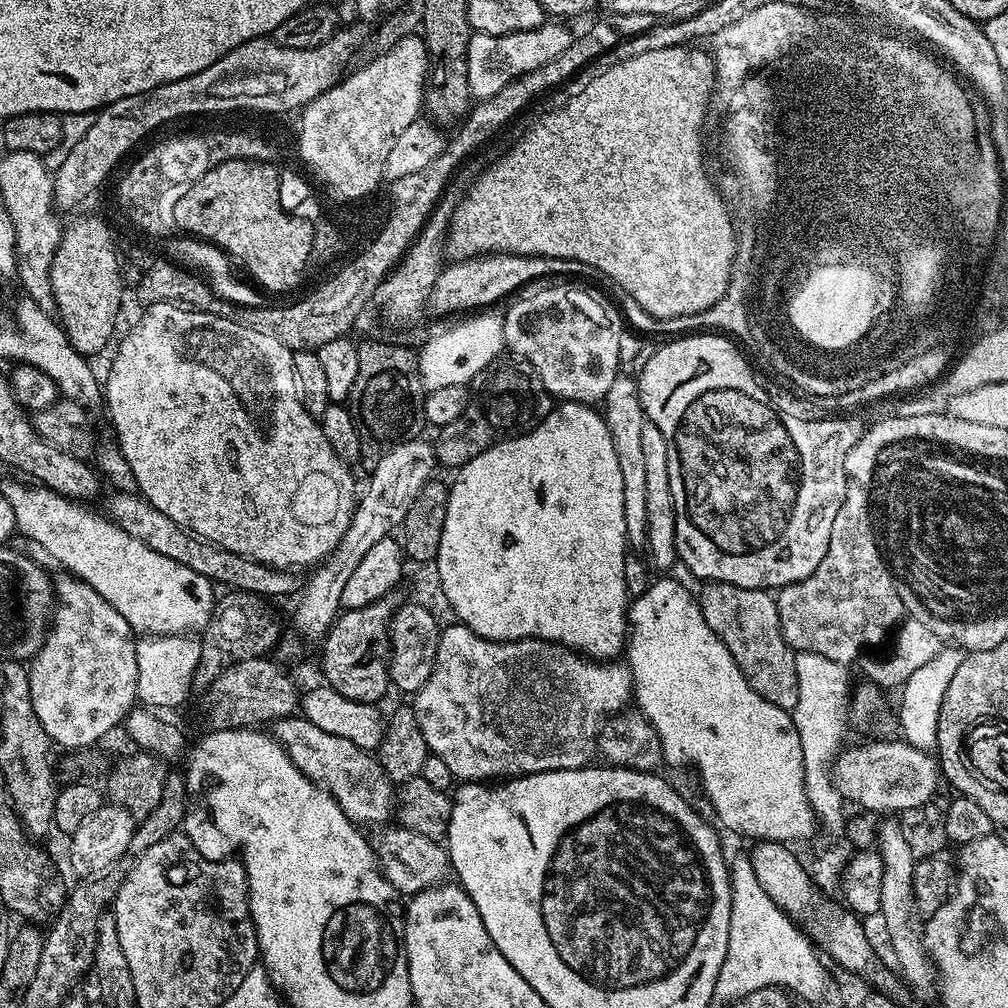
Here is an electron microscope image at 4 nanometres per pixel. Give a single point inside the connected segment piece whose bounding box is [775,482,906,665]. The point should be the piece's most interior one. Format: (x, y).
(850, 601)

